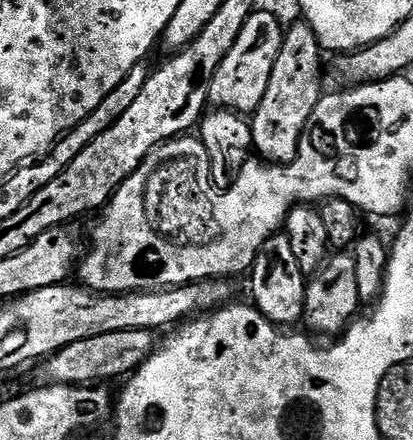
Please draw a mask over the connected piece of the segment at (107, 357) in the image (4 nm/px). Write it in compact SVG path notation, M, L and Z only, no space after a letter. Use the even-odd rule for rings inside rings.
M153 330L110 331L106 335L94 335L94 339L78 339L70 347L62 347L43 362L44 378L49 385L91 385L108 383L115 377L127 378L139 369L154 348Z

